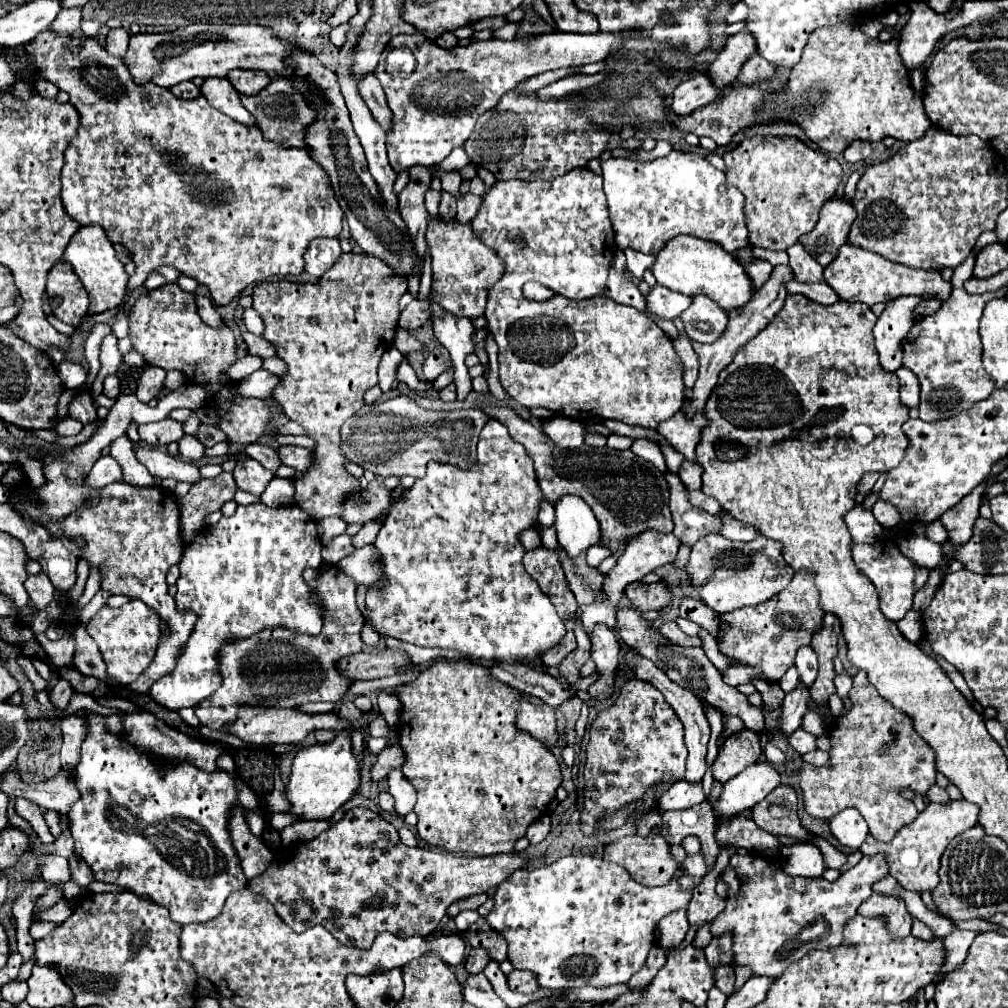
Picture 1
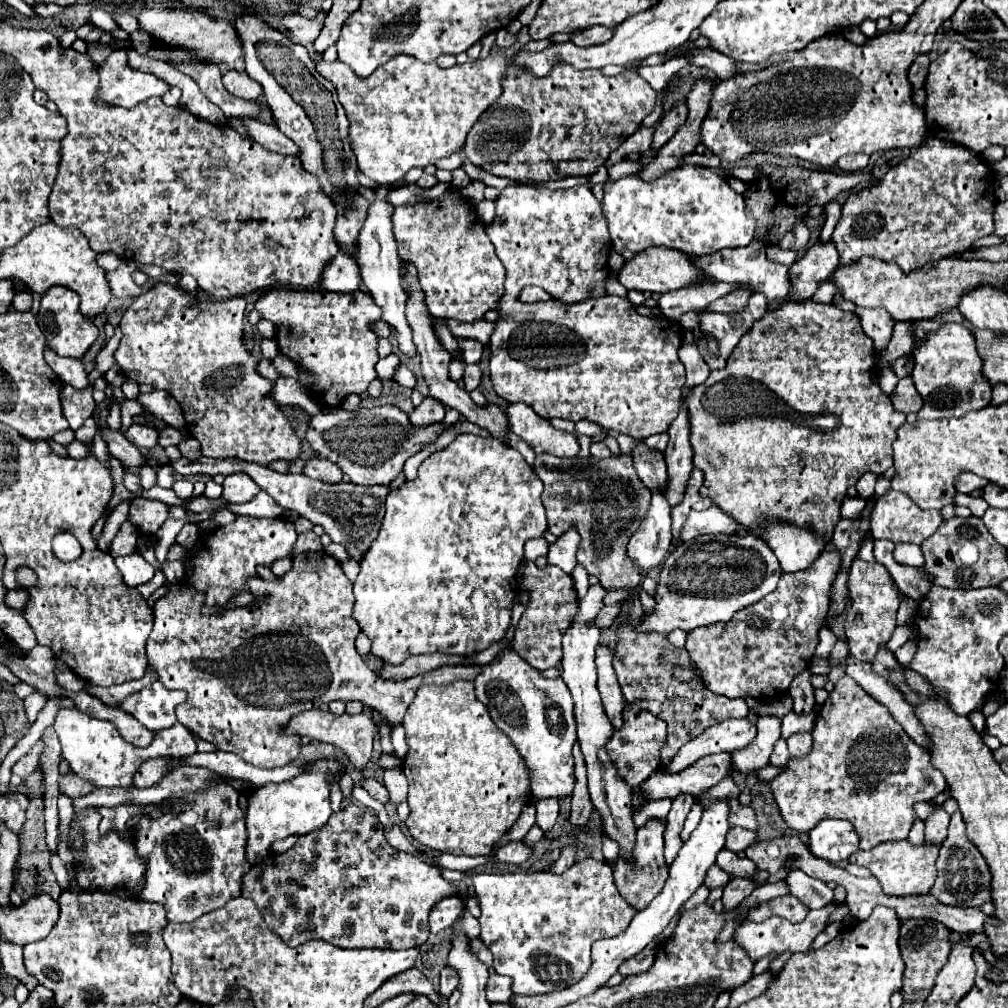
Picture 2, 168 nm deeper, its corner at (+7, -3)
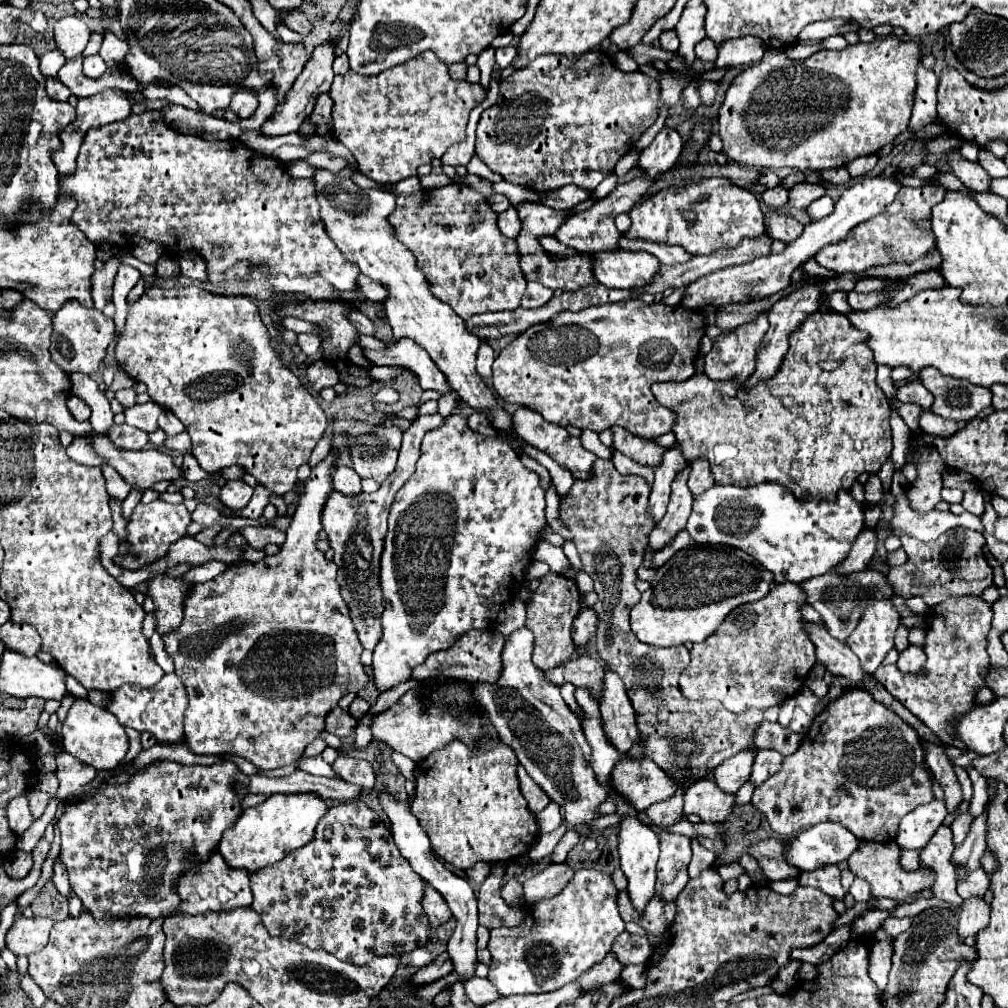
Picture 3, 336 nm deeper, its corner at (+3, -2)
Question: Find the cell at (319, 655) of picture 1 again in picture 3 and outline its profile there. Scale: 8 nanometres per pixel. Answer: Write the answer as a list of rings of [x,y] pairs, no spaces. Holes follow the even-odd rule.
[[[332,449],[326,455],[326,459],[322,459],[312,469],[310,477],[304,481],[304,495],[298,501],[298,507],[296,507],[294,517],[292,517],[290,527],[288,527],[286,543],[280,547],[280,551],[276,555],[264,557],[256,563],[242,561],[238,565],[228,567],[222,575],[218,575],[216,579],[226,579],[226,607],[220,611],[218,611],[218,593],[214,593],[212,583],[196,585],[192,595],[188,595],[188,603],[184,603],[182,625],[176,631],[172,631],[172,635],[168,639],[164,639],[166,651],[176,663],[176,675],[180,677],[184,687],[188,689],[190,703],[188,703],[188,709],[184,715],[184,731],[186,731],[186,743],[188,743],[190,751],[196,755],[238,755],[238,757],[244,757],[246,761],[254,763],[258,769],[278,769],[278,767],[296,763],[304,755],[304,749],[322,733],[324,719],[338,705],[338,699],[350,691],[358,693],[368,683],[368,675],[366,675],[364,667],[360,665],[362,647],[356,639],[356,629],[352,627],[352,619],[348,617],[348,607],[346,607],[344,599],[340,599],[340,587],[336,583],[336,563],[328,561],[324,557],[324,553],[316,549],[318,533],[322,529],[322,509],[324,509],[328,495],[334,491],[332,471],[336,469],[336,459],[338,459],[338,453]]]

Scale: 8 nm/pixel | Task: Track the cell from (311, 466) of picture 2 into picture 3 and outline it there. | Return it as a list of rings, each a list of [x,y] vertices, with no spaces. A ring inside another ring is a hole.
[[[338,467],[336,475],[332,475],[332,481],[334,481],[334,489],[340,491],[342,495],[352,495],[354,497],[354,495],[362,493],[360,477],[350,467]]]

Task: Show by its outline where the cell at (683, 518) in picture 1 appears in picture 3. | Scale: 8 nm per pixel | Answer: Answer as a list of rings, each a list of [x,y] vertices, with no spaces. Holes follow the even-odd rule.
[[[612,427],[612,437],[614,437],[614,449],[624,453],[626,457],[642,463],[642,465],[660,465],[660,459],[664,455],[664,447],[656,445],[654,441],[640,439],[626,431],[624,427]]]

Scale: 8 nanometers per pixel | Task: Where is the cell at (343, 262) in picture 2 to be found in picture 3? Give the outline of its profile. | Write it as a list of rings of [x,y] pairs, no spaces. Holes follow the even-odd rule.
[[[366,275],[360,277],[360,293],[362,293],[366,299],[378,301],[378,303],[384,303],[384,299],[388,299],[388,289],[386,289],[380,281],[368,279]]]

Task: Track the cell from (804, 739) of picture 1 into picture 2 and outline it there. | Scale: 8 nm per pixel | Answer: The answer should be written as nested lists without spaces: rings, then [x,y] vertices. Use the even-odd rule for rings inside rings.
[[[780,738],[780,740],[776,742],[776,746],[774,746],[774,752],[772,752],[772,756],[770,756],[770,762],[776,764],[776,766],[784,766],[784,764],[788,764],[788,760],[790,760],[788,744],[786,744],[784,738]]]

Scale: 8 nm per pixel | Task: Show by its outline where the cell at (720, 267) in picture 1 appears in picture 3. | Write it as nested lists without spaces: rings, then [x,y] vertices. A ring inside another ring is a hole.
[[[604,251],[592,255],[592,271],[608,289],[644,287],[658,273],[660,263],[644,251]]]

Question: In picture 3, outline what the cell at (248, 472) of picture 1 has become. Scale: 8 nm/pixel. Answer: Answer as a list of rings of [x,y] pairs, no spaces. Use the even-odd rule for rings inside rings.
[[[228,481],[220,493],[222,503],[232,511],[242,511],[248,505],[250,497],[252,497],[252,487],[248,487],[244,481]]]

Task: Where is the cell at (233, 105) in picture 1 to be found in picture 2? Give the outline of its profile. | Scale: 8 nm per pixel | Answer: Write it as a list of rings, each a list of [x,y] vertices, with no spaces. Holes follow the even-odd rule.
[[[240,118],[246,134],[250,136],[250,140],[258,142],[260,146],[272,150],[272,152],[280,152],[280,154],[294,154],[296,156],[296,144],[292,144],[292,140],[288,140],[288,136],[284,136],[282,132],[278,132],[276,126],[268,126],[264,122],[252,120],[252,118]]]

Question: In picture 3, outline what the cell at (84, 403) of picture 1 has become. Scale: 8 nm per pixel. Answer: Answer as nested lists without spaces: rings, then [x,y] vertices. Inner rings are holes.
[[[76,395],[68,397],[68,409],[70,409],[70,413],[72,413],[72,417],[76,421],[88,421],[90,419],[88,405],[82,399],[76,399]]]

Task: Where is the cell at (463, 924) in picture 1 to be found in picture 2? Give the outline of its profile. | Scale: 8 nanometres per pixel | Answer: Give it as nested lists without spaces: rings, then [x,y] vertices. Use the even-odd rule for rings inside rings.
[[[464,912],[462,914],[462,930],[464,930],[464,934],[468,934],[470,938],[476,938],[478,934],[480,934],[480,926],[478,926],[478,920],[470,914],[470,912]]]

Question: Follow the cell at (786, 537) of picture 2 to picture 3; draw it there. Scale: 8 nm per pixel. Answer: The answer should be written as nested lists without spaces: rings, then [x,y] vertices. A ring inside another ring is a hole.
[[[716,483],[712,489],[704,491],[694,499],[692,515],[686,523],[686,531],[692,541],[700,547],[722,545],[730,549],[742,549],[766,571],[772,573],[774,583],[800,583],[804,579],[824,575],[832,567],[838,567],[850,553],[854,539],[864,529],[864,507],[858,503],[850,491],[840,491],[836,501],[800,501],[792,495],[790,489],[780,483],[758,483],[750,487],[722,485]]]

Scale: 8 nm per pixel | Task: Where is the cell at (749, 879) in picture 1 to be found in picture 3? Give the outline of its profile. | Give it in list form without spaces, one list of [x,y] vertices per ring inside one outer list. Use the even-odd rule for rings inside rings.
[[[854,879],[850,891],[848,891],[856,901],[868,901],[872,895],[870,895],[870,889],[868,889],[868,883],[864,883],[862,879]]]

